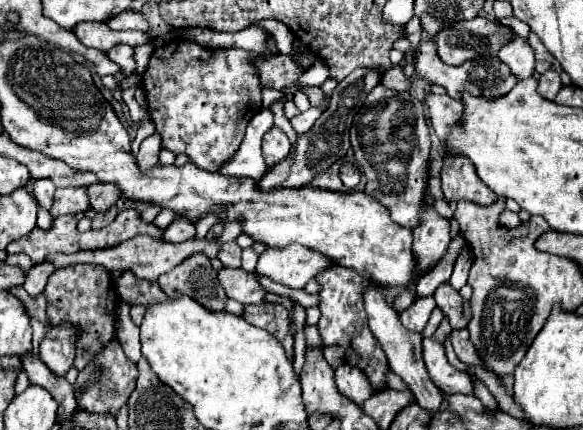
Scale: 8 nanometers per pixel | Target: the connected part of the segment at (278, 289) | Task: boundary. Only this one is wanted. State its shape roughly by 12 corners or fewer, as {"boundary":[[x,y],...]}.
{"boundary":[[258,276],[264,290],[289,297],[303,307],[316,307],[317,294],[292,289]]}

